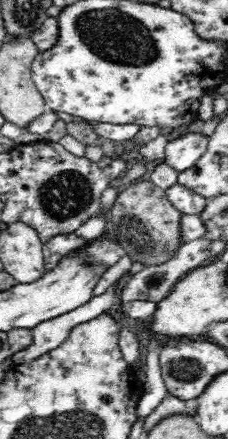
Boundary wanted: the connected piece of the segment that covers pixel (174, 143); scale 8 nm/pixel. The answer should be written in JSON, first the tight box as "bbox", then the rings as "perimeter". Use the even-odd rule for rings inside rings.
{"bbox":[165,132,209,168],"perimeter":[[[202,132],[177,133],[165,145],[165,160],[172,168],[190,168],[207,149],[209,136]]]}

